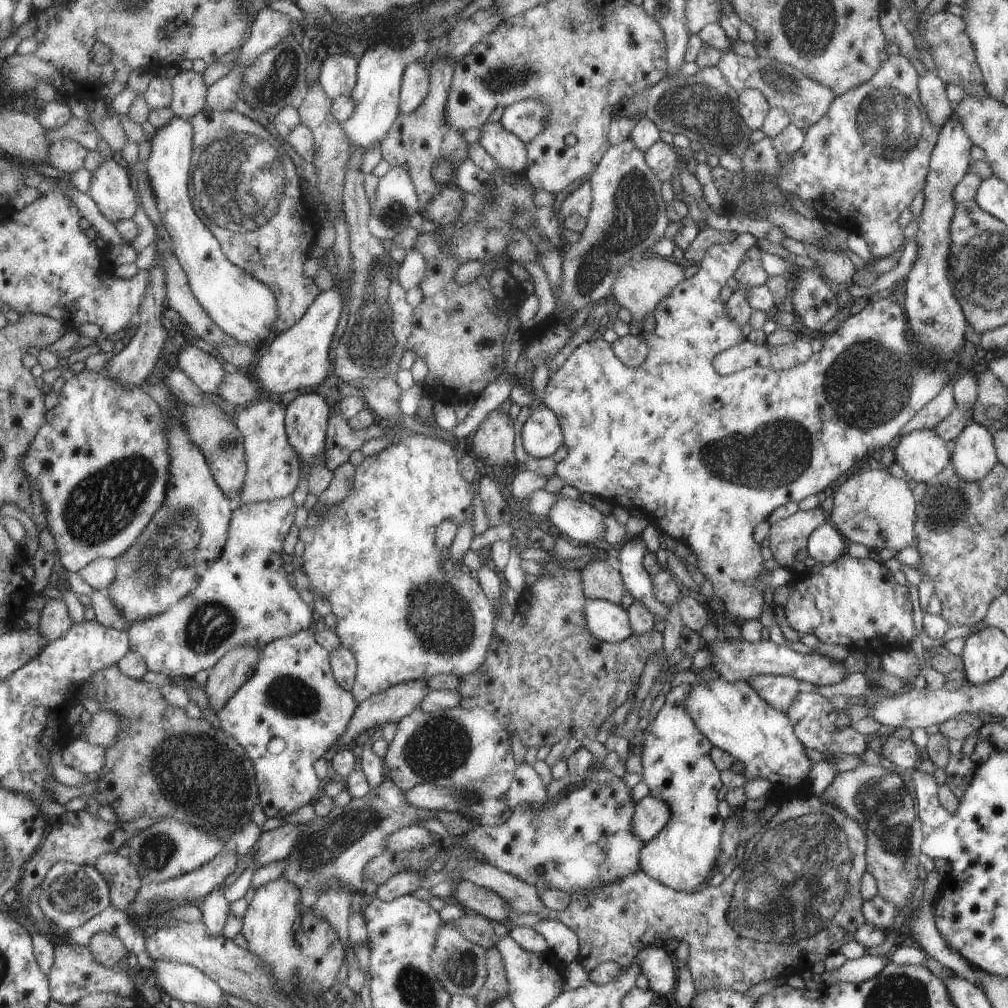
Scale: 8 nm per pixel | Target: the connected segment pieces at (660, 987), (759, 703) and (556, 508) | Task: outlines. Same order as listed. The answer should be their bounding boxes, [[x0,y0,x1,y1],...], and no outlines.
[[638,947,678,995],[687,677,812,794],[547,493,604,545]]

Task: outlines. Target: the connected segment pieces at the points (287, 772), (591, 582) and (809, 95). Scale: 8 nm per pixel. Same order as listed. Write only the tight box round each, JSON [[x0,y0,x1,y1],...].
[[216,629,359,819],[583,560,624,605],[716,50,836,131]]

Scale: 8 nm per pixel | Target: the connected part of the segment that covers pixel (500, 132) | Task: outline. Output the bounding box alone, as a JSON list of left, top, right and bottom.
[479,121,527,174]

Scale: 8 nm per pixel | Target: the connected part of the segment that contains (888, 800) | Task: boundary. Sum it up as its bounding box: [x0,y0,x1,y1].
[820,765,920,912]

